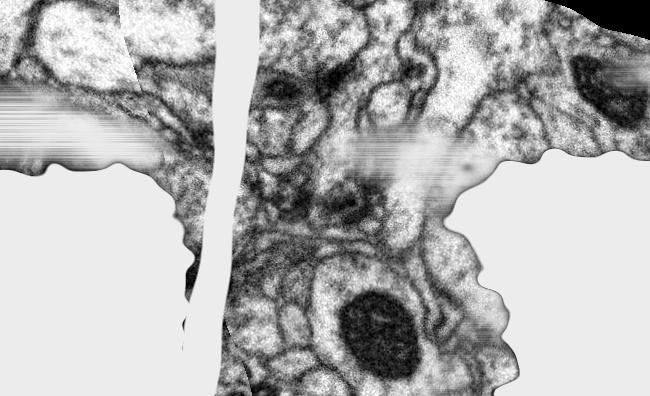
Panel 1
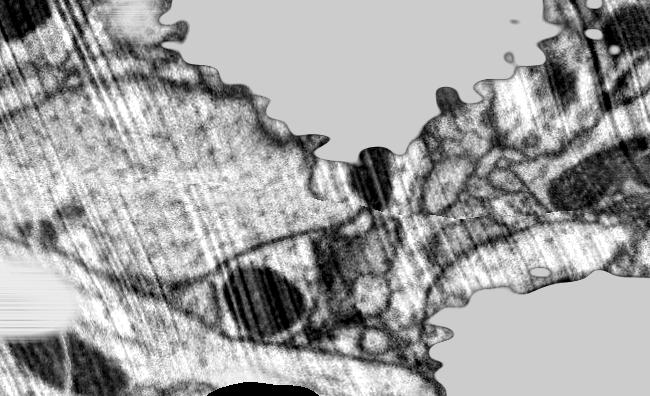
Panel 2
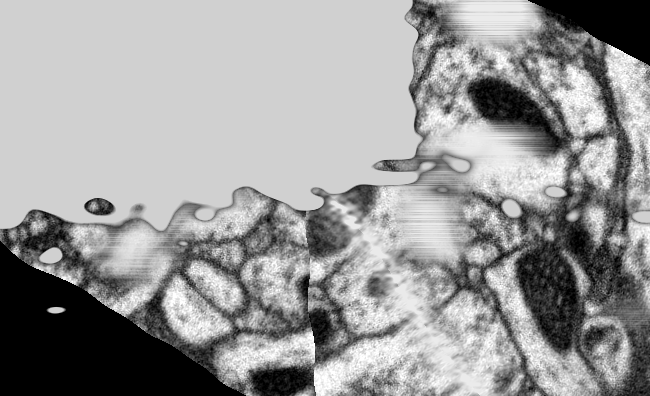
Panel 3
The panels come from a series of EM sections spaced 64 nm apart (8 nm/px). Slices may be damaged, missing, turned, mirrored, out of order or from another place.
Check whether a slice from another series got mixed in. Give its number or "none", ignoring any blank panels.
none

